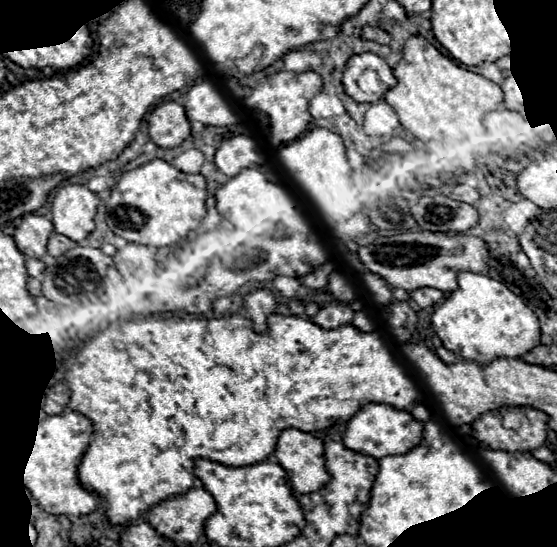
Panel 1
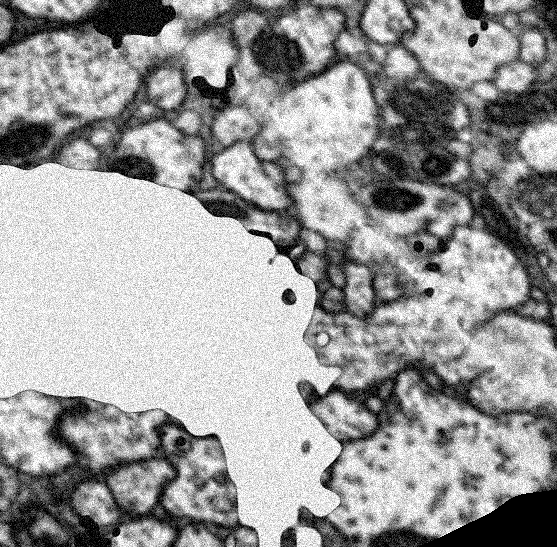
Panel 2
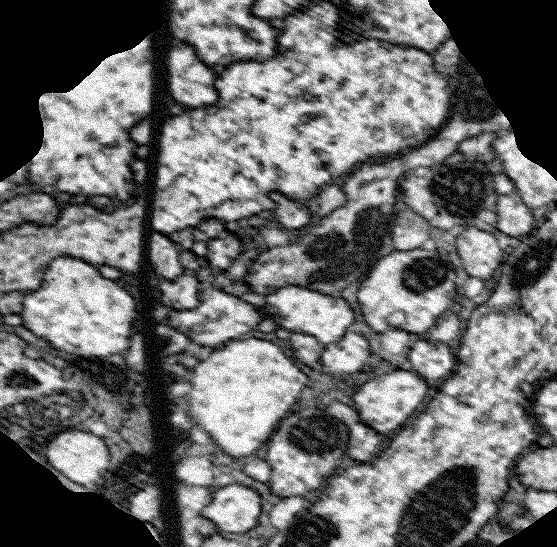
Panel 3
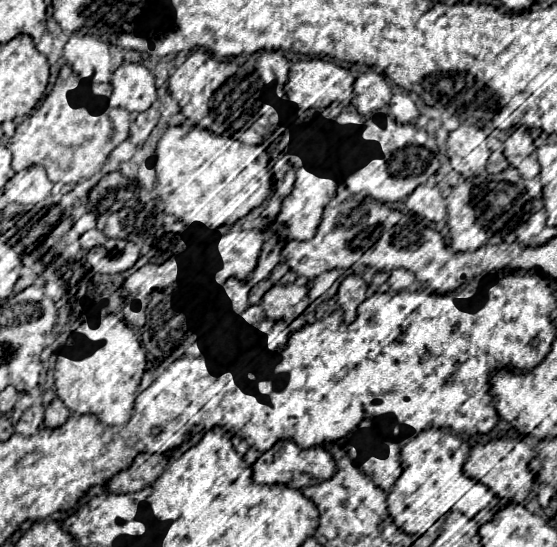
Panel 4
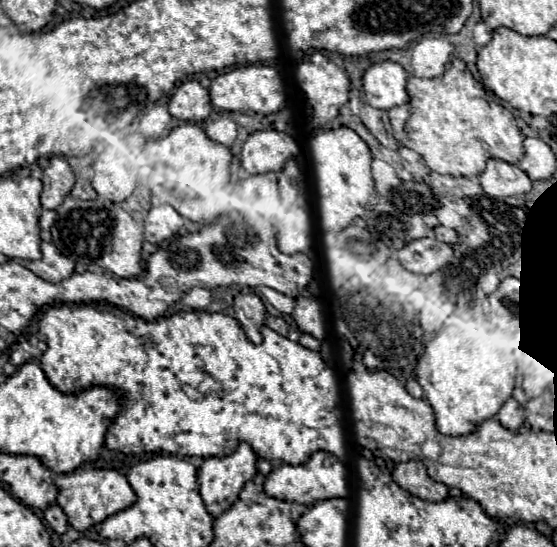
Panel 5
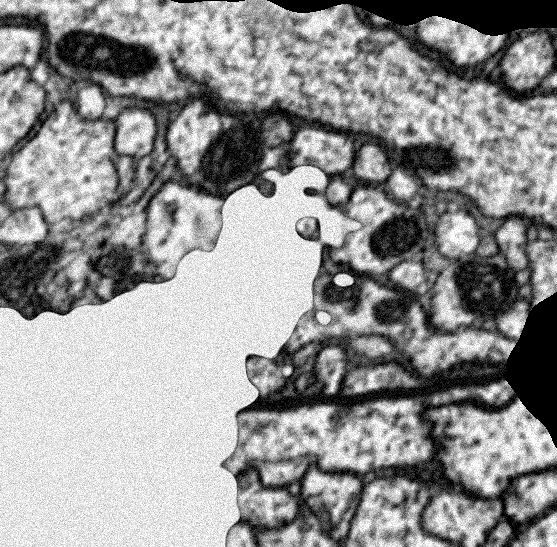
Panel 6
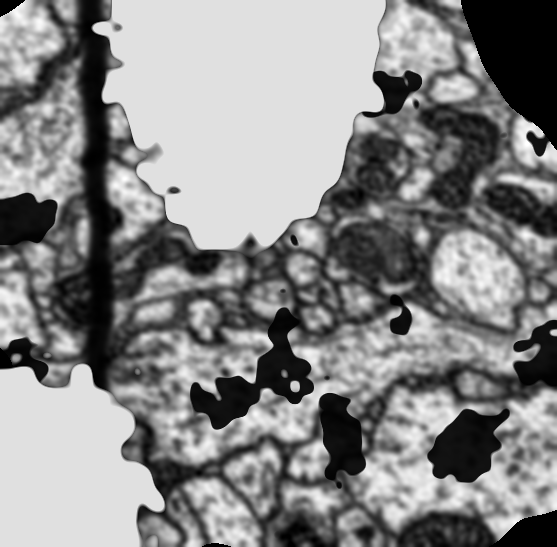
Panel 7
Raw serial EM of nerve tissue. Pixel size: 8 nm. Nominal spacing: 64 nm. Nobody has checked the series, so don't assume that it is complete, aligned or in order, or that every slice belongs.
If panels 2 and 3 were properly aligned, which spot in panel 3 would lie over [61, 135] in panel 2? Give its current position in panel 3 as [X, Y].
[508, 275]

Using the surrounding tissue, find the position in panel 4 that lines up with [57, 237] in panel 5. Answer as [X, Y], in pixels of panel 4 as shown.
[528, 206]

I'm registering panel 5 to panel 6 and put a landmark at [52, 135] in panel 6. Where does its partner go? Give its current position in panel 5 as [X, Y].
[468, 91]

